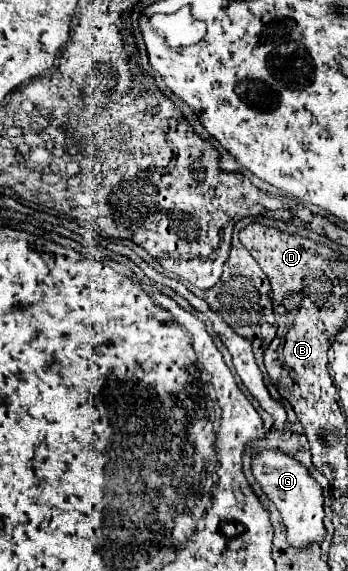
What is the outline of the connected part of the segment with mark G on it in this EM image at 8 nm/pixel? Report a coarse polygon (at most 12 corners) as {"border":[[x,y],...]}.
{"border":[[282,450],[252,456],[292,548],[320,542],[322,486]]}

